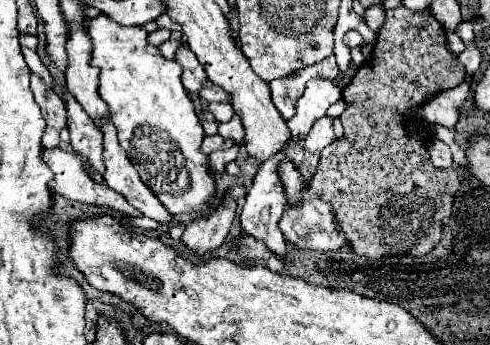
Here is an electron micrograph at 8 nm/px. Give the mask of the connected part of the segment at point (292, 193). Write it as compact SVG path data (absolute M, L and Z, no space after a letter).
M282 161L280 163L280 177L282 177L282 183L286 187L288 205L300 203L300 191L302 191L302 179L304 179L302 173L290 161Z

